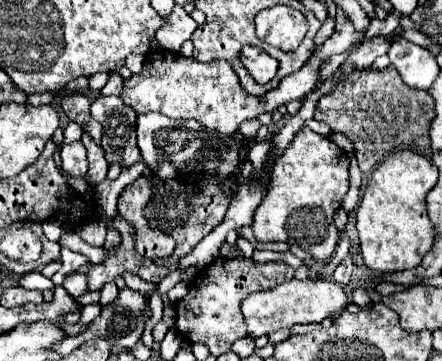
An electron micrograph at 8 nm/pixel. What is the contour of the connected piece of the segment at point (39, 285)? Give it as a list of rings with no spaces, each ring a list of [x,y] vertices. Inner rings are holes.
[[[27,273],[27,275],[23,275],[21,279],[19,279],[19,283],[17,283],[19,287],[25,287],[25,289],[39,289],[39,291],[45,291],[45,289],[53,289],[55,285],[47,279],[47,277],[43,277],[41,273]]]

